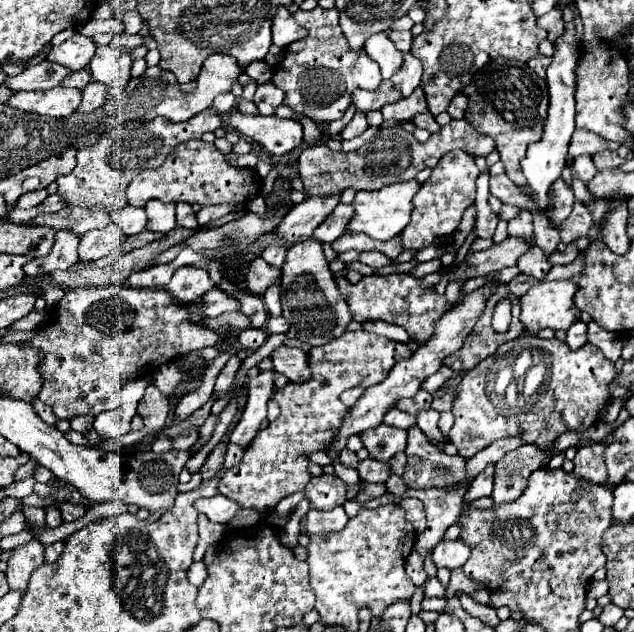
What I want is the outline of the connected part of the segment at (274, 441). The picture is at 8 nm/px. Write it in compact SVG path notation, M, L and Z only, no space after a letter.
M363 329L347 331L343 337L333 339L327 345L313 347L309 351L309 361L313 363L311 379L307 383L289 383L275 391L273 399L279 403L281 415L257 433L241 463L219 479L219 493L241 507L265 513L271 511L283 497L303 491L305 483L311 479L309 453L327 449L349 413L349 407L341 403L339 395L357 385L373 387L381 383L393 365L409 355L411 349L405 343L397 343Z

